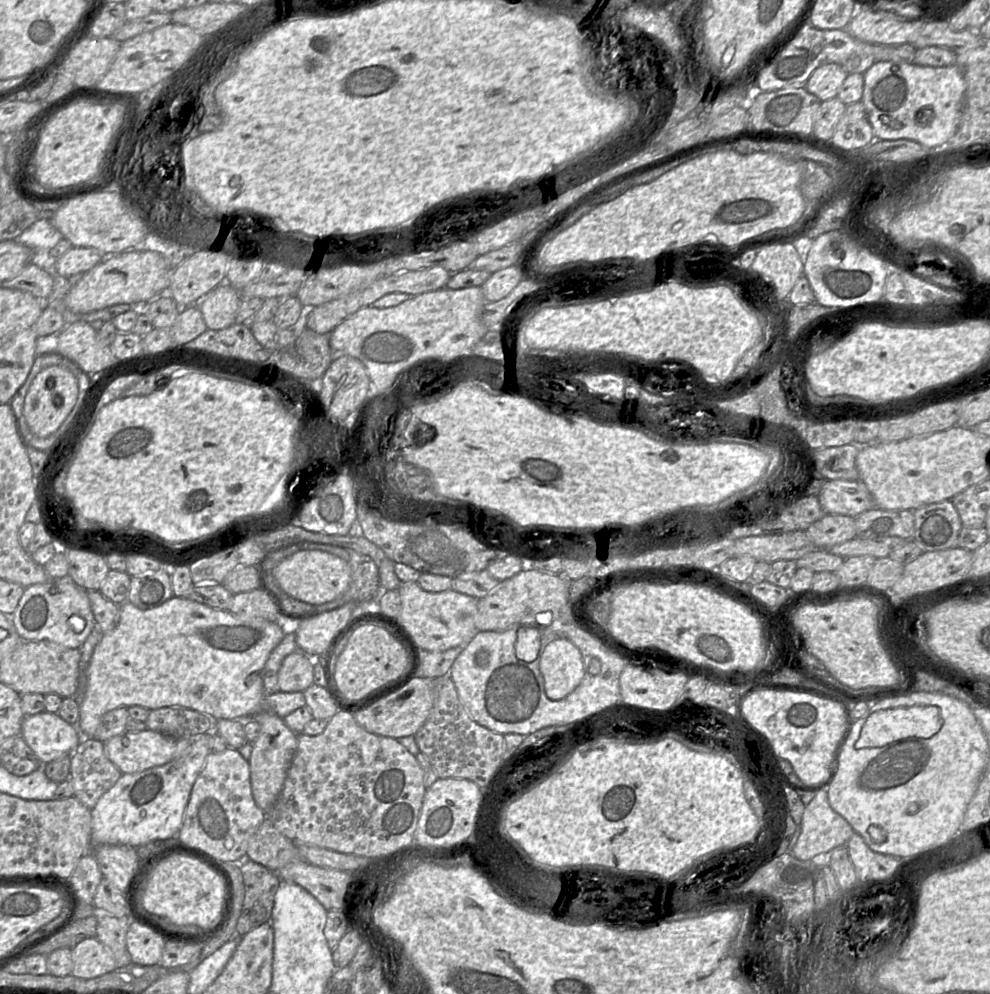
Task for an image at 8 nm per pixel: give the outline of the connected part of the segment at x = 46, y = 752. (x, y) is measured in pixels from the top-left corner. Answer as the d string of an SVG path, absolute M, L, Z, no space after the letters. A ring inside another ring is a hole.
M47 711L25 716L20 735L42 765L71 756L84 738L76 725Z

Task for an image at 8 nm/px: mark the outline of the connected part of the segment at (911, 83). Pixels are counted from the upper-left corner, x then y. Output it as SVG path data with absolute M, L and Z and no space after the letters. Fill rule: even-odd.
M880 61L864 72L861 102L872 126L875 140L907 139L926 147L945 144L957 131L963 108L966 82L963 68L958 65L945 67L918 66L902 61Z

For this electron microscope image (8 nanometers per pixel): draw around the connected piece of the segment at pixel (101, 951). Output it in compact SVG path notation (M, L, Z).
M96 937L79 942L71 949L71 957L72 975L79 978L95 978L117 968L112 953Z

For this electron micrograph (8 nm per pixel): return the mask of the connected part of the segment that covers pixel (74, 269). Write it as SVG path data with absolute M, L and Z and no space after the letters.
M72 247L55 263L53 275L84 274L105 258L105 253L92 247Z

